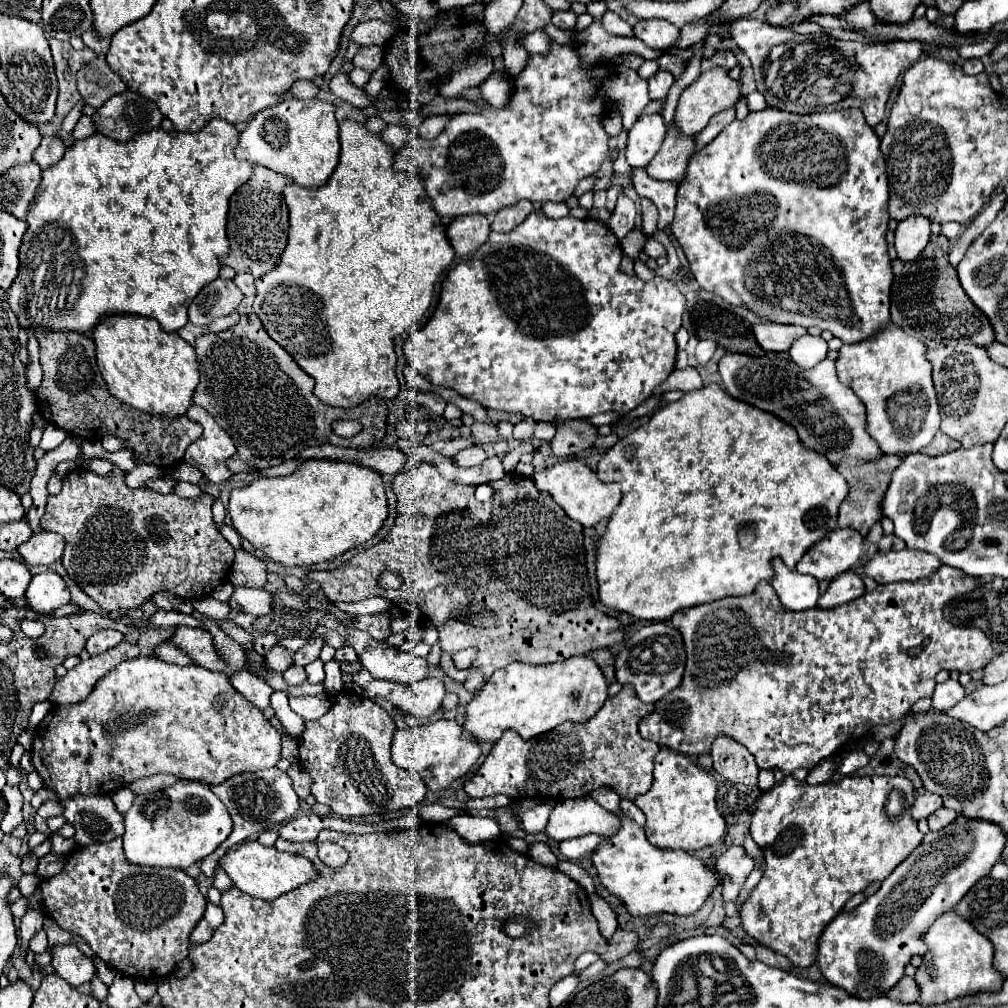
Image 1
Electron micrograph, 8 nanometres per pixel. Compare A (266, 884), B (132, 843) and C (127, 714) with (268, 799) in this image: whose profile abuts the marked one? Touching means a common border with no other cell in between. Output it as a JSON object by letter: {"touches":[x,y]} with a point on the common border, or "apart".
{"A":{"touches":[228,851]},"B":{"touches":[228,814]},"C":{"touches":[240,773]}}

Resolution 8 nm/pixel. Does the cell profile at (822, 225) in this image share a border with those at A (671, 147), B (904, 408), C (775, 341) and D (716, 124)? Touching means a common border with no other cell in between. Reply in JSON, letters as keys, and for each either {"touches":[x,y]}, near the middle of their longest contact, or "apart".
{"A":{"touches":[686,169]},"B":{"touches":[869,336]},"C":{"touches":[786,323]},"D":{"touches":[715,136]}}

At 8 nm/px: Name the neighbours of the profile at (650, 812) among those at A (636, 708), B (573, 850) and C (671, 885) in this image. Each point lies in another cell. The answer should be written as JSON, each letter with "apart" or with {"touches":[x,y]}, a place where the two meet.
{"A":{"touches":[653,776]},"B":"apart","C":{"touches":[662,847]}}

